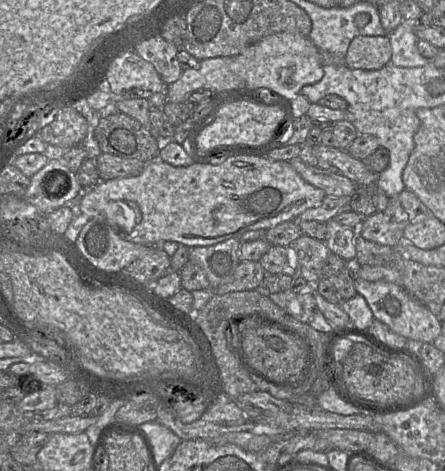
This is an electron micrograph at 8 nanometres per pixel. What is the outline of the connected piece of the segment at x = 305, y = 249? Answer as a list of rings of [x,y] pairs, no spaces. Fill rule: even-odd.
[[[302,235],[289,246],[298,260],[298,276],[309,283],[317,283],[322,278],[322,267],[331,253],[325,242]]]

